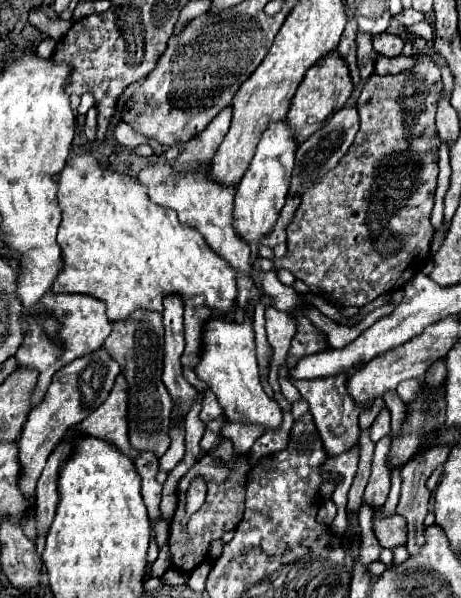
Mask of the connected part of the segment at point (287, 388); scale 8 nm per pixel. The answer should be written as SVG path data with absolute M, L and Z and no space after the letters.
M283 364L281 368L279 368L279 384L281 384L281 392L283 392L283 396L289 400L289 402L295 402L295 400L299 400L301 398L301 394L295 390L295 386L289 382L289 378L287 378L287 366Z

